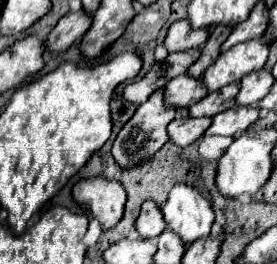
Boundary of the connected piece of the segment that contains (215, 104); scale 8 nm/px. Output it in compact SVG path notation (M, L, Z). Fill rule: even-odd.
M228 85L228 89L220 89L220 93L208 93L204 99L200 99L196 105L190 107L192 117L214 117L220 111L230 109L236 105L236 93L240 91L238 85Z

